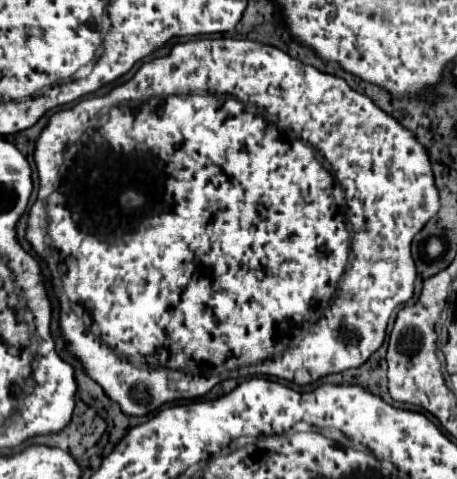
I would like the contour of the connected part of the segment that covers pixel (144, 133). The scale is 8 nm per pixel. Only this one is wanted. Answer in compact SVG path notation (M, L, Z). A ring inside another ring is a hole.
M204 38L204 40L190 40L190 42L186 42L186 44L176 44L176 46L172 48L172 52L170 52L166 58L156 58L156 60L144 64L144 66L136 72L136 76L134 76L130 82L126 82L126 84L122 84L122 86L116 86L110 94L100 96L100 98L88 98L88 100L82 100L80 104L76 104L74 108L70 108L70 110L56 112L50 119L50 122L48 122L48 126L44 128L44 132L40 134L38 142L36 142L34 161L38 170L40 189L38 191L37 199L28 213L26 238L27 240L30 240L30 244L34 246L34 250L38 248L36 252L38 252L42 258L50 256L50 250L54 250L54 254L52 254L52 258L56 260L54 282L60 282L60 284L62 284L62 292L58 292L58 294L62 294L62 296L66 298L66 300L64 300L64 306L62 306L62 310L60 310L60 330L62 330L64 338L68 340L70 352L76 354L76 356L80 358L80 362L84 364L88 376L94 378L94 380L104 388L104 392L106 392L110 398L114 398L114 402L118 402L118 404L122 406L122 410L126 410L126 414L130 414L130 416L146 416L146 414L150 414L150 412L156 412L160 406L164 406L166 402L172 402L172 400L192 400L192 398L198 398L198 396L204 394L204 380L206 380L206 376L210 376L210 374L214 374L214 372L216 372L216 374L222 374L222 372L226 372L226 370L234 370L234 368L240 368L240 366L250 366L250 364L268 362L268 364L270 364L270 370L272 370L272 376L278 376L278 378L282 378L282 380L290 380L290 382L296 382L296 384L310 384L310 382L318 380L318 378L324 376L324 374L344 372L344 370L362 366L362 364L382 346L384 336L386 336L386 326L388 326L388 320L390 320L394 308L400 306L400 304L406 304L406 302L412 298L412 294L414 294L416 266L414 266L414 260L412 260L412 254L410 254L410 244L412 244L412 238L424 228L424 224L426 224L426 222L438 212L438 208L440 208L438 190L436 190L436 186L434 186L432 166L430 166L430 158L428 158L426 150L422 150L422 144L418 144L418 140L414 138L414 134L406 132L406 128L402 128L394 118L386 116L378 106L374 106L374 102L372 102L368 96L362 96L360 92L352 90L342 78L336 78L336 76L330 76L330 74L322 74L322 72L318 72L316 68L306 66L306 64L302 64L300 60L290 58L288 54L284 54L282 50L278 50L278 48L274 48L274 46L260 44L260 42L250 42L250 40L234 40L234 38L214 38L214 40ZM164 84L174 86L174 92L168 94ZM83 133L88 134L88 140L84 140L84 142L79 140ZM304 142L310 142L310 144L324 156L324 164L330 166L330 170L334 172L336 180L338 180L340 186L344 188L344 192L346 192L346 204L348 204L350 210L352 210L352 232L354 232L354 236L352 236L352 254L354 254L354 258L350 256L350 268L354 268L354 288L346 288L344 284L340 284L338 296L336 296L334 302L330 304L330 312L324 312L324 314L322 314L322 310L326 308L326 302L330 302L330 294L334 294L334 286L338 284L338 280L340 280L342 274L344 274L346 250L348 250L348 246L350 246L350 230L348 230L348 226L344 224L346 206L342 206L342 190L338 190L338 186L334 186L334 176L330 174L330 170L326 170L326 166L322 166L322 158L318 158L318 154L314 154L314 150L310 150L310 146L306 146ZM68 144L74 144L76 154L70 156L70 158L68 158L68 156L64 158L64 152L70 150ZM46 236L50 238L50 242L44 240ZM298 334L300 334L300 336L306 334L306 336L304 336L296 346L286 344L286 338L292 340L292 338L296 338Z

